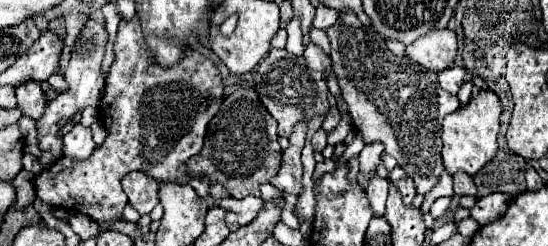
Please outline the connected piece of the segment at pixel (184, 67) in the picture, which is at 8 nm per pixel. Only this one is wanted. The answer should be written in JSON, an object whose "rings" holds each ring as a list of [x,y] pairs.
{"rings":[[[135,18],[129,22],[121,20],[113,50],[115,50],[115,60],[105,78],[105,92],[99,102],[99,118],[103,120],[103,126],[107,130],[105,142],[97,146],[91,158],[85,162],[73,162],[63,156],[57,162],[53,162],[49,168],[45,168],[39,176],[35,176],[37,198],[41,198],[43,202],[55,208],[67,208],[73,212],[87,214],[95,220],[113,222],[123,218],[122,213],[128,203],[127,195],[121,186],[123,176],[137,168],[163,168],[163,182],[189,184],[193,186],[197,196],[205,200],[209,196],[209,178],[197,178],[197,180],[189,178],[185,174],[185,160],[201,152],[207,124],[211,122],[211,118],[217,114],[221,106],[223,82],[217,66],[195,50],[189,50],[189,54],[185,54],[185,58],[173,68],[153,66],[149,48],[141,38],[141,26]]]}

